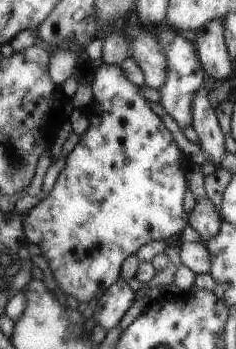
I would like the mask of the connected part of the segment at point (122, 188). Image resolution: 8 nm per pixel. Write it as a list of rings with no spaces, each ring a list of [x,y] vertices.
[[[100,65],[96,73],[94,73],[92,81],[92,103],[84,109],[84,115],[87,117],[89,125],[88,129],[80,135],[80,139],[76,146],[66,156],[64,167],[56,182],[52,187],[52,191],[48,193],[48,197],[40,199],[38,205],[34,205],[28,211],[25,211],[22,216],[24,225],[24,235],[28,243],[37,246],[42,252],[41,257],[46,262],[46,265],[52,271],[52,276],[56,281],[57,287],[62,290],[64,296],[70,296],[78,302],[88,303],[90,299],[102,295],[114,281],[119,280],[120,271],[123,269],[124,259],[136,254],[138,249],[144,249],[144,244],[149,241],[175,241],[172,237],[184,237],[184,229],[188,229],[188,209],[184,209],[184,197],[188,197],[188,181],[186,181],[186,173],[192,169],[192,164],[188,155],[182,155],[182,151],[178,149],[171,134],[162,125],[162,121],[150,111],[148,101],[142,97],[140,89],[136,85],[132,85],[127,77],[124,77],[123,71],[119,65]]]

